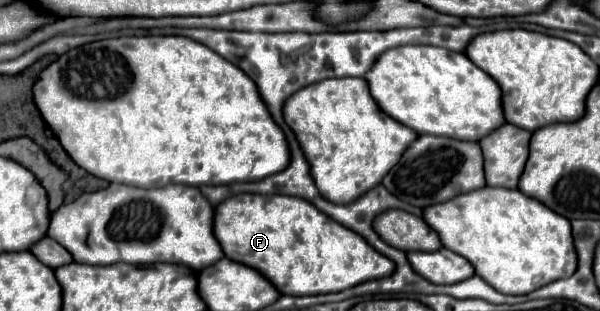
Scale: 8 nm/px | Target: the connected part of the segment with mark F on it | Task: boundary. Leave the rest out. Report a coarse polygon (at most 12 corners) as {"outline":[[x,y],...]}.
{"outline":[[291,196],[215,208],[229,260],[281,294],[341,292],[395,264]]}

